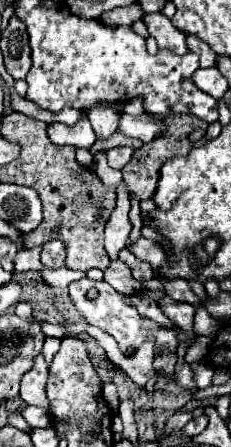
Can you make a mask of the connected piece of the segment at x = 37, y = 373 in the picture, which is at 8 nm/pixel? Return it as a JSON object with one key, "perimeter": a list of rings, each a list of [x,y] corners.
{"perimeter":[[[42,354],[34,358],[32,370],[28,370],[20,382],[20,398],[30,406],[40,406],[48,410],[48,398],[44,392],[48,380],[48,364]]]}

